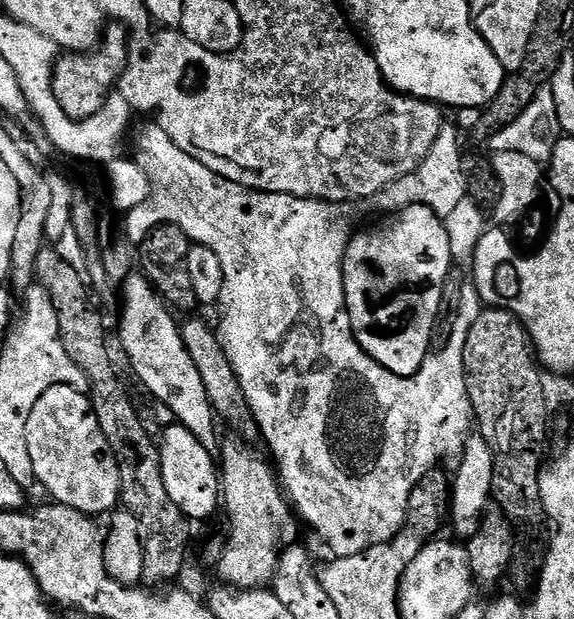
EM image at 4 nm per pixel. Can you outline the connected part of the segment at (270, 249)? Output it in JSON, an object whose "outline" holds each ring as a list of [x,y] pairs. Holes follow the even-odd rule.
{"outline":[[[148,123],[139,133],[135,143],[134,161],[148,174],[154,183],[153,192],[136,207],[126,212],[125,233],[126,240],[135,247],[142,246],[148,234],[159,225],[173,225],[181,228],[192,244],[209,247],[217,255],[223,268],[223,294],[218,304],[223,305],[223,318],[216,326],[218,342],[229,359],[230,366],[241,383],[241,391],[245,395],[247,405],[251,409],[255,421],[259,424],[262,440],[267,440],[271,448],[270,456],[277,466],[277,477],[281,488],[289,498],[290,504],[297,510],[298,516],[303,517],[323,536],[323,541],[332,549],[335,557],[348,557],[372,549],[375,545],[385,545],[397,536],[407,524],[407,508],[411,492],[419,486],[419,480],[436,468],[438,461],[446,457],[458,458],[466,447],[467,438],[473,433],[471,417],[473,410],[471,400],[467,394],[467,376],[464,371],[465,343],[468,342],[469,327],[477,321],[477,316],[483,310],[483,304],[474,284],[467,283],[461,294],[459,310],[455,317],[453,333],[449,343],[443,349],[427,355],[425,363],[412,377],[398,377],[385,367],[378,365],[359,346],[351,330],[351,320],[347,314],[347,300],[343,290],[343,260],[349,240],[347,221],[339,214],[340,206],[329,201],[315,201],[312,197],[294,197],[288,193],[262,193],[259,189],[246,189],[243,185],[233,183],[215,171],[210,171],[200,160],[182,151],[173,139],[169,138],[163,128],[154,123]],[[279,269],[284,269],[283,277],[279,277]]]}

